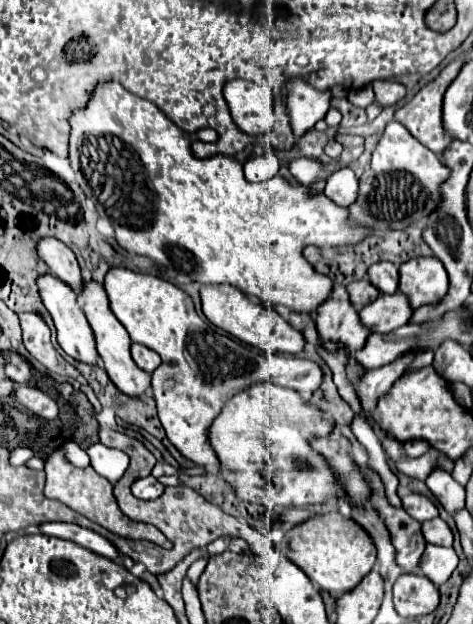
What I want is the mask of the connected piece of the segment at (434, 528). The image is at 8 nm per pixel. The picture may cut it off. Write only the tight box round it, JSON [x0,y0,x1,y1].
[421,517,453,547]

